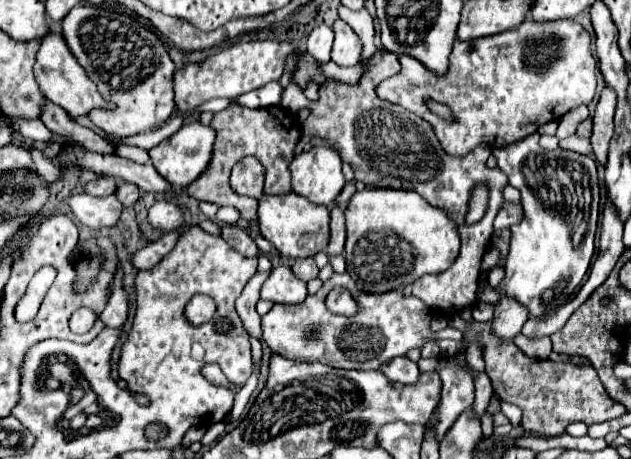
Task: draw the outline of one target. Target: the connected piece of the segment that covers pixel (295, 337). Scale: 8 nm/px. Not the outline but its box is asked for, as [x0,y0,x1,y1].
[261,273,463,371]

